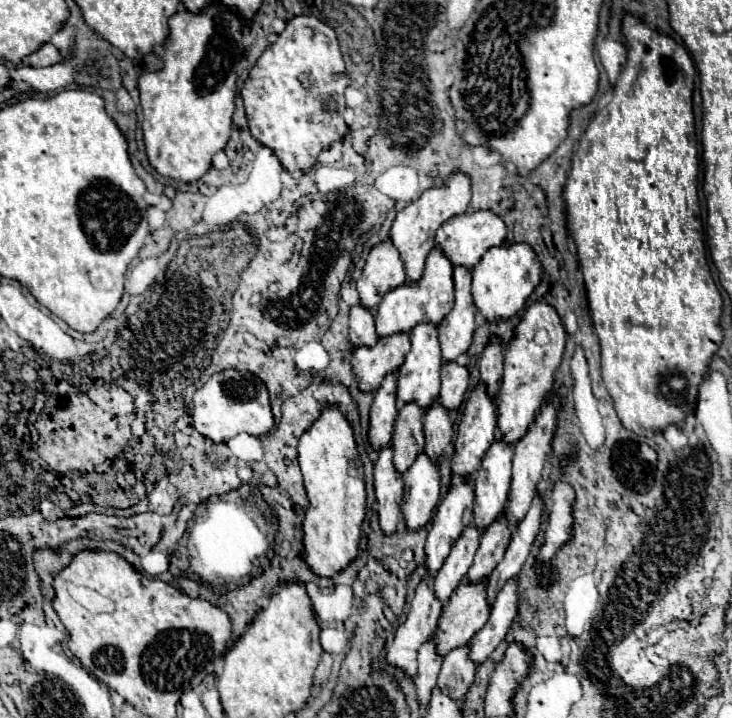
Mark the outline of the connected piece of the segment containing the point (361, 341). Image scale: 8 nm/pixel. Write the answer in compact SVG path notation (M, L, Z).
M361 303L351 307L351 323L349 323L349 339L355 347L359 345L375 345L375 309L365 309Z

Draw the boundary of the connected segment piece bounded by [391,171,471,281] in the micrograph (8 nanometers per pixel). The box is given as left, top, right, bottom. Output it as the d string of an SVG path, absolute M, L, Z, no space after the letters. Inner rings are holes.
M453 171L447 177L447 183L441 187L431 187L421 193L417 201L411 201L407 207L397 211L397 217L391 227L391 241L399 249L401 259L405 263L405 273L409 281L417 281L423 273L425 259L429 251L435 247L435 231L453 215L465 213L471 201L471 179L463 171Z

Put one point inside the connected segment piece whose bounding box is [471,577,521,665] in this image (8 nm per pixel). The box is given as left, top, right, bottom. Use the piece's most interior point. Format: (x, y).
(506, 607)

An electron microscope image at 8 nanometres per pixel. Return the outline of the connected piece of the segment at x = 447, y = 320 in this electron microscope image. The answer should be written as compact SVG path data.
M457 265L453 271L453 279L455 279L455 305L439 323L439 343L445 361L455 361L461 353L469 349L473 341L477 315L471 295L471 269Z

